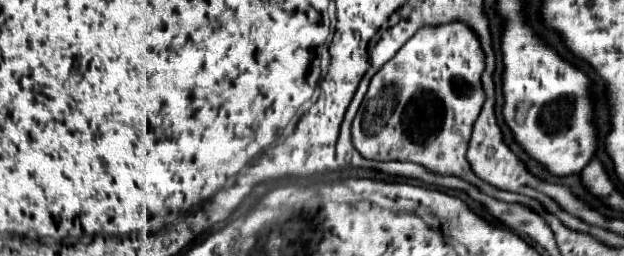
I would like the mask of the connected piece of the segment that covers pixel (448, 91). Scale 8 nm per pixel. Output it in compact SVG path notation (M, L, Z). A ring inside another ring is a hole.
M466 23L424 25L372 77L352 123L352 143L366 159L414 161L436 173L456 175L500 201L532 205L530 197L496 189L480 181L466 159L472 125L486 93L482 87L484 53L476 31Z

